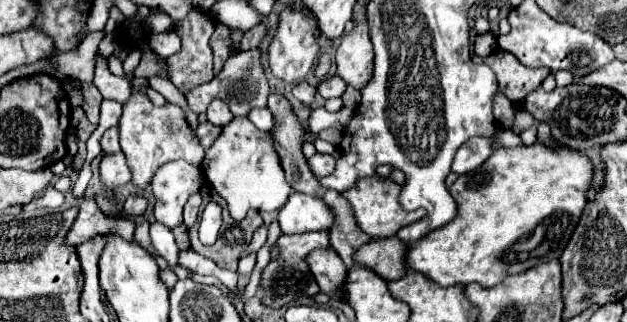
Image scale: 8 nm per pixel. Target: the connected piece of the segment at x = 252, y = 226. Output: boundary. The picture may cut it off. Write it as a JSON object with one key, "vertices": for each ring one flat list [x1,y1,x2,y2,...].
{"vertices":[[249,210,247,218,241,222,235,222,229,218,227,212,223,212,223,226,219,230,219,238,215,244,205,246,199,240,199,234,195,230,195,226,189,230,189,238,191,238,191,248,195,252,199,252,205,258,211,258,217,266,227,268,231,272,237,272,237,264,239,258,243,254,243,250,251,244,251,236,253,232,263,224,261,216,257,210]]}

